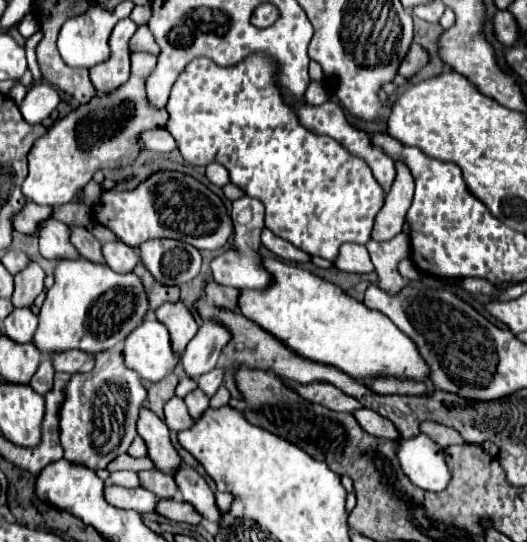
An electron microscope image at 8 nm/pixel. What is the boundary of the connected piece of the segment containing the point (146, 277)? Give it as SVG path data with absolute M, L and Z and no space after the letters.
M142 263L136 265L136 275L140 277L144 291L148 293L148 313L154 313L164 303L176 303L178 301L180 289L178 287L164 287L164 285L156 283L156 279L144 269Z

